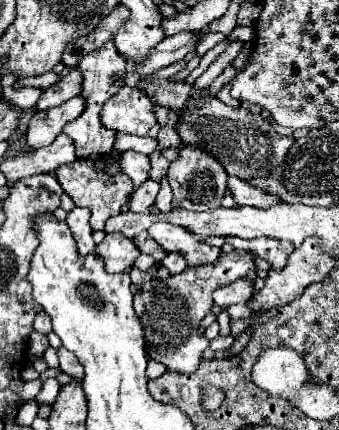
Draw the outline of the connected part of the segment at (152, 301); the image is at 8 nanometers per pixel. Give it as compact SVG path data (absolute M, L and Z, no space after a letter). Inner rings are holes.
M244 251L222 253L214 265L204 265L198 269L184 269L180 275L168 275L168 279L154 277L146 281L140 289L144 301L144 313L140 315L140 323L144 329L144 341L148 349L148 359L164 363L168 371L178 373L194 373L200 365L202 351L210 345L210 341L198 333L202 319L210 313L214 301L212 293L226 283L232 283L238 277L246 277L250 269L256 269L254 257ZM176 289L178 289L178 311L176 311Z

